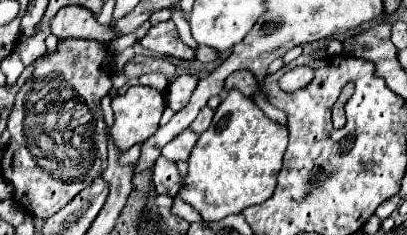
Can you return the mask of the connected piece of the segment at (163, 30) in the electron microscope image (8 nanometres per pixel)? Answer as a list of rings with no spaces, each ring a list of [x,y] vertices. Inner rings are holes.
[[[173,21],[153,25],[147,31],[147,35],[141,39],[141,43],[143,43],[143,47],[147,47],[159,55],[171,55],[171,57],[179,57],[179,59],[195,57],[195,51],[179,39],[179,33],[177,33],[177,27]]]

